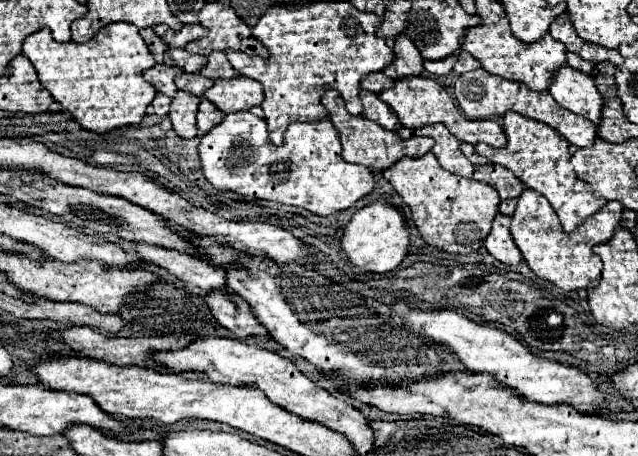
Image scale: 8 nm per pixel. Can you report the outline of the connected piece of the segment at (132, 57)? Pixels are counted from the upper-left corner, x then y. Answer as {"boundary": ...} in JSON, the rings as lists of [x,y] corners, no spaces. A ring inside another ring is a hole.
{"boundary":[[[129,23],[105,25],[87,43],[57,43],[51,31],[43,27],[25,37],[23,55],[33,63],[41,85],[49,89],[53,99],[71,111],[83,129],[95,133],[137,125],[157,93],[141,75],[155,59],[139,35],[139,29]]]}

